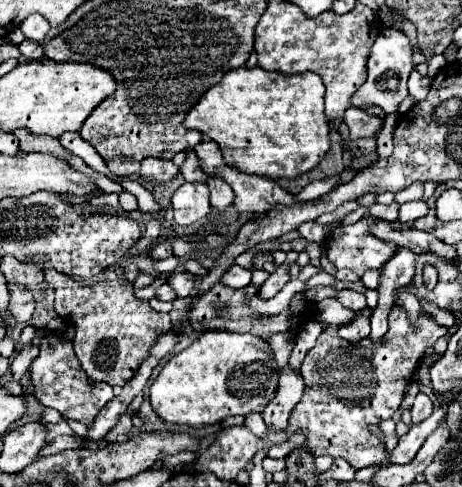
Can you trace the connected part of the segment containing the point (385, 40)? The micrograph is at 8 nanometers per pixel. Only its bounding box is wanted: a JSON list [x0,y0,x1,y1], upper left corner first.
[352,28,414,114]

